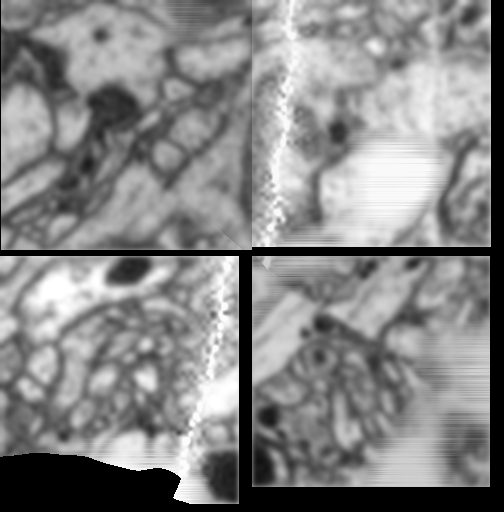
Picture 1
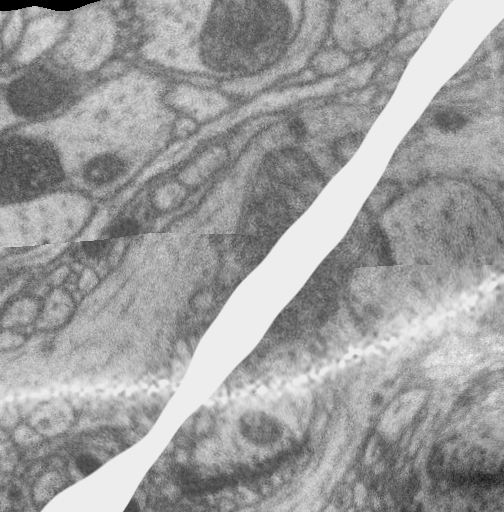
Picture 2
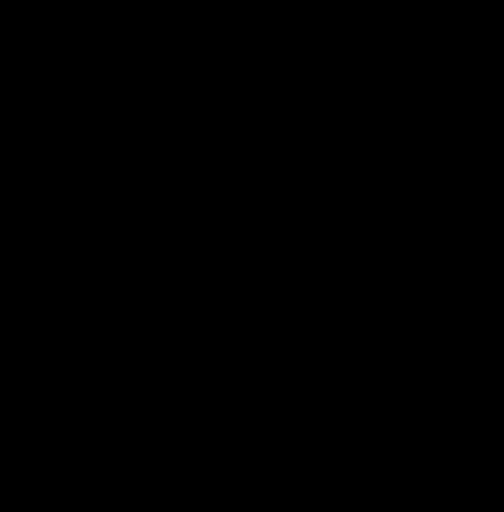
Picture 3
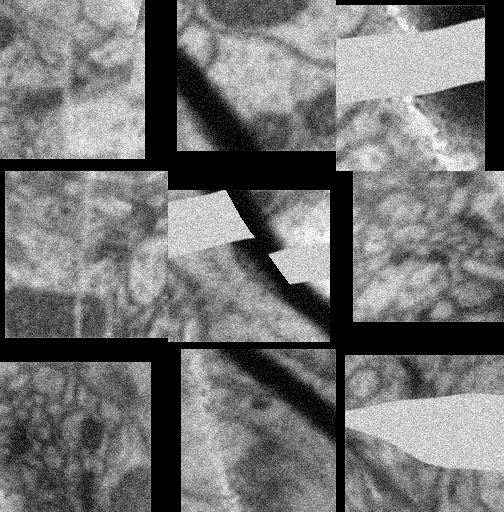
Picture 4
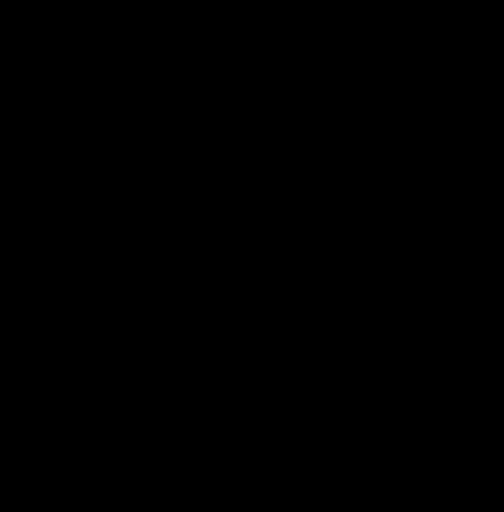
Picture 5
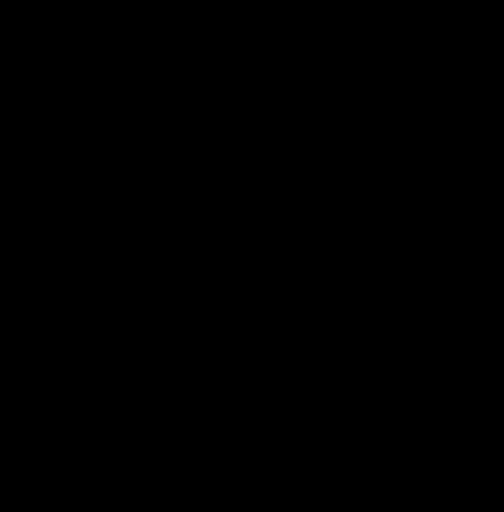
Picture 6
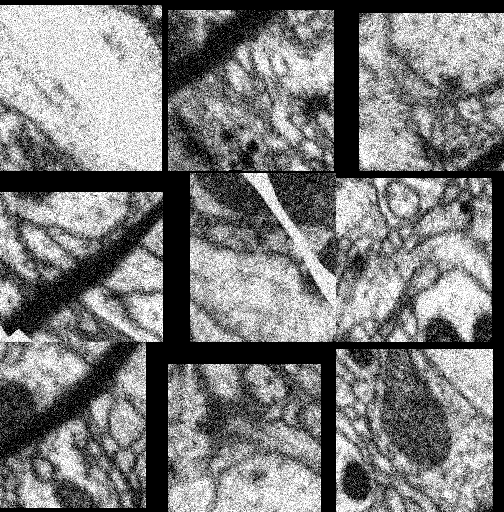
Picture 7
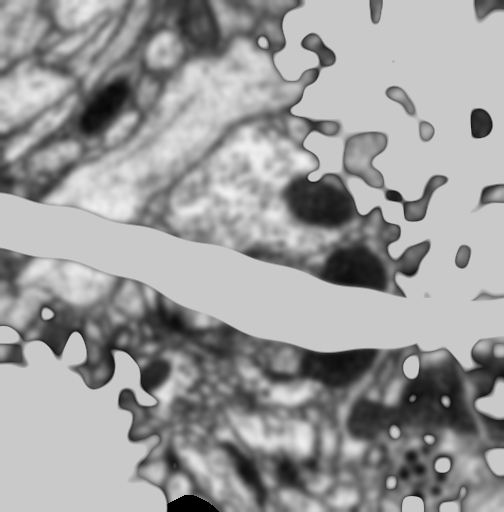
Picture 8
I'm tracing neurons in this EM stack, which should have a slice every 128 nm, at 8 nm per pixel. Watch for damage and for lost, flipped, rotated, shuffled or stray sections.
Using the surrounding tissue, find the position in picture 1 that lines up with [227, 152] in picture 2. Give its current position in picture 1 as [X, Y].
[211, 106]

